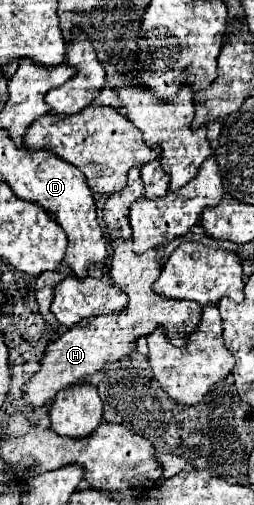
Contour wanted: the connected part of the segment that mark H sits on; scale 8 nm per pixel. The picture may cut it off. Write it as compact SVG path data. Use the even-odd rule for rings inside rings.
M126 190L112 194L102 210L102 220L106 226L106 234L110 240L110 246L114 250L112 266L110 266L110 278L114 284L128 294L130 302L124 314L112 314L112 316L96 316L90 320L84 320L70 330L66 330L58 340L50 342L46 348L46 354L40 362L40 370L24 384L24 402L30 408L40 408L44 404L50 404L54 396L64 390L66 386L78 384L82 378L96 374L106 364L122 360L128 356L134 348L134 342L140 336L152 334L158 326L164 328L164 334L170 340L182 340L186 334L192 334L202 320L202 306L198 302L190 300L170 300L156 296L152 292L152 284L160 276L162 264L156 260L156 250L148 250L142 256L136 256L132 250L132 230L128 224L128 208L132 202L140 198L136 190L130 190L132 196L126 194Z

